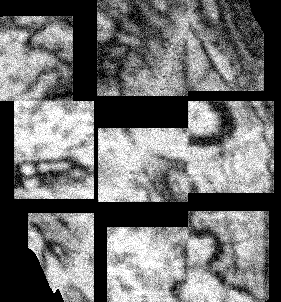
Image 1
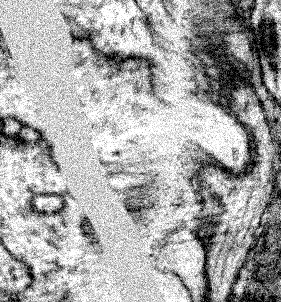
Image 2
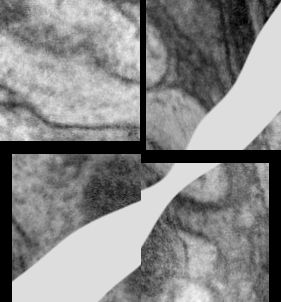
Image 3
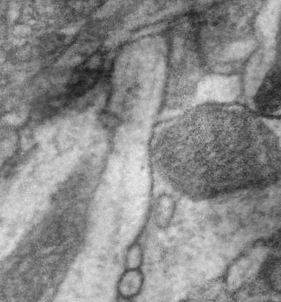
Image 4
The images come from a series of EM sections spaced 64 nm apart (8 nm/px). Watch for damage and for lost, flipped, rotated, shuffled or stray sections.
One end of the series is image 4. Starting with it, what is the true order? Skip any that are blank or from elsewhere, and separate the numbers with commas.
4, 3, 2, 1

